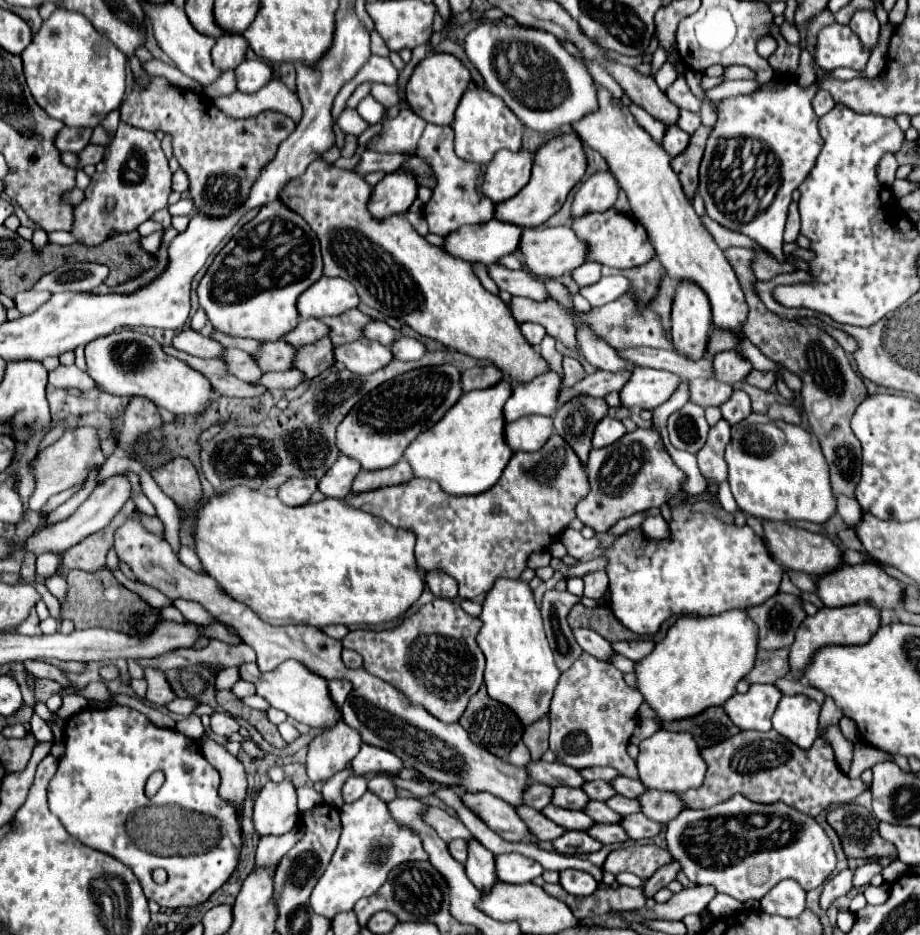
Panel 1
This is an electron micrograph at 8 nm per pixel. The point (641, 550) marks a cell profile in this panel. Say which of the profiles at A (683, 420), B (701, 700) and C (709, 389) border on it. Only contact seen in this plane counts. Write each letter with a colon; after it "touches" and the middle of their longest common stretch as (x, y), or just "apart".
A: touches (668, 433)
B: touches (712, 615)
C: touches (688, 391)

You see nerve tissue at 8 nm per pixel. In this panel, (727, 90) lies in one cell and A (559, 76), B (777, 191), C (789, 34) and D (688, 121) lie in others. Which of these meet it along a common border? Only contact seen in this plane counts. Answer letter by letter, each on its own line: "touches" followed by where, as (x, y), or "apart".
A: apart
B: touches (742, 94)
C: apart
D: apart

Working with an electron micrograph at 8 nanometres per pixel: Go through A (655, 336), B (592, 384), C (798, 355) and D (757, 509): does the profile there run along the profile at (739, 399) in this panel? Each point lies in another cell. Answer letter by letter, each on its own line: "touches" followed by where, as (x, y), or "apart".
A: apart
B: apart
C: apart
D: touches (741, 420)

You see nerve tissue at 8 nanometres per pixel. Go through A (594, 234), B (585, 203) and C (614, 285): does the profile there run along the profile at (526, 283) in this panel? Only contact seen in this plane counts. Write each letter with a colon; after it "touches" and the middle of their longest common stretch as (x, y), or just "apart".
A: apart
B: apart
C: apart

